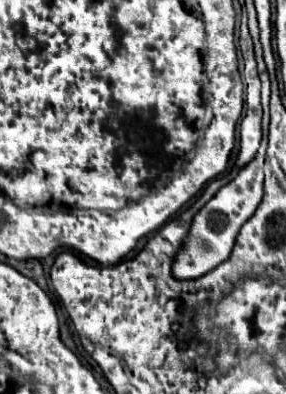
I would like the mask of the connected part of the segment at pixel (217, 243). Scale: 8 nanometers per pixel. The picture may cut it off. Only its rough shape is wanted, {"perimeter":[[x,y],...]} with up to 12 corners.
{"perimeter":[[270,79],[259,153],[195,215],[173,275],[197,279],[231,255],[264,194]]}

